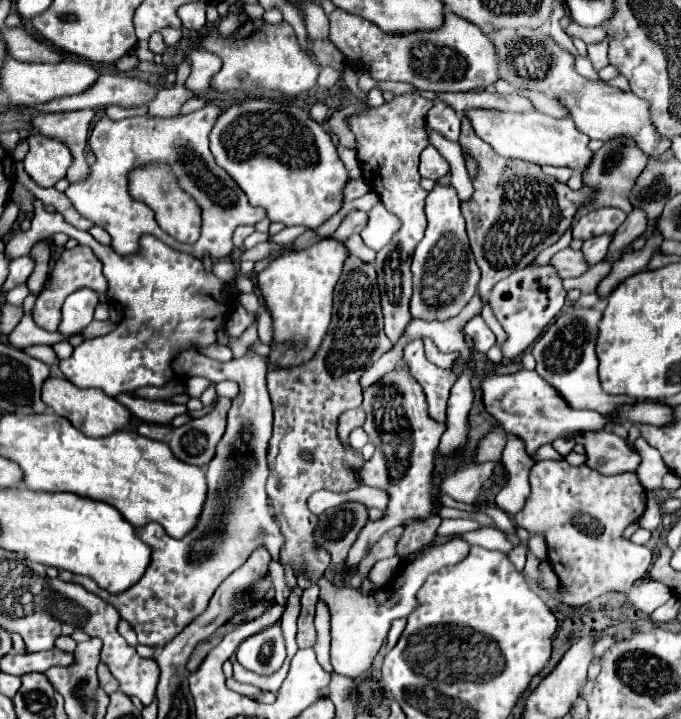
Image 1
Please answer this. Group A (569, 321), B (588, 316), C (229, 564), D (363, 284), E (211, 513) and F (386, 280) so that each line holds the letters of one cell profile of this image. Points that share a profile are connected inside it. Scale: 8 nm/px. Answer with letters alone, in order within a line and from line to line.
A B
C E
D
F

